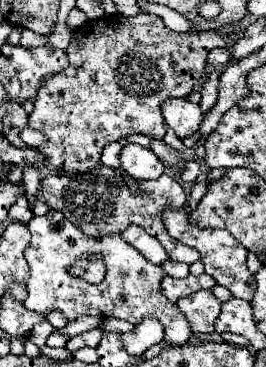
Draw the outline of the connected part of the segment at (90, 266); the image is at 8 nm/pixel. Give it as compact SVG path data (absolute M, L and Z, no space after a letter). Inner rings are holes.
M83 256L77 260L77 264L69 268L69 272L83 278L89 284L97 284L105 278L105 264L101 256Z

